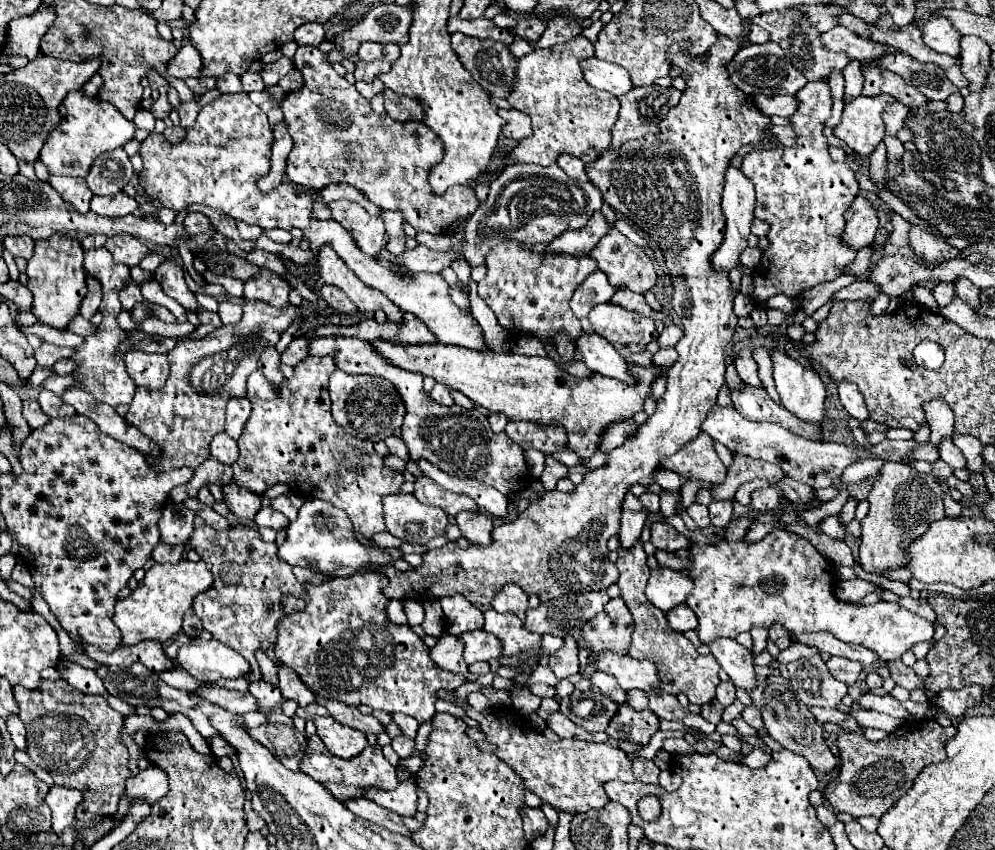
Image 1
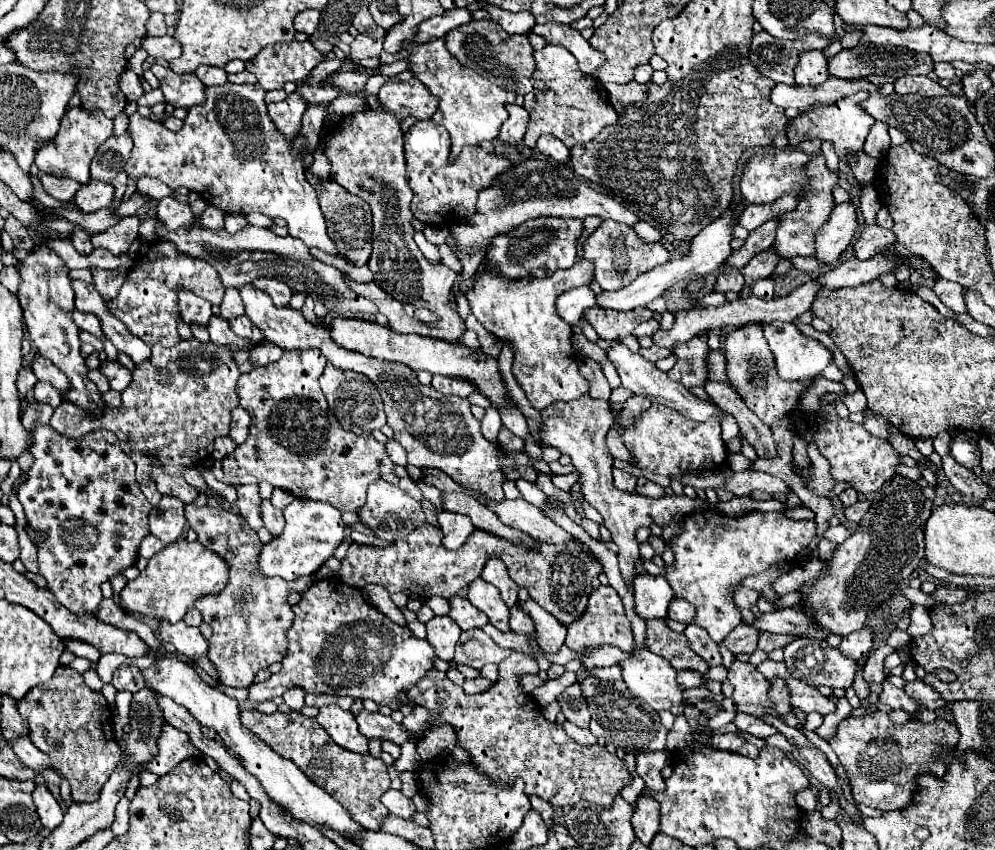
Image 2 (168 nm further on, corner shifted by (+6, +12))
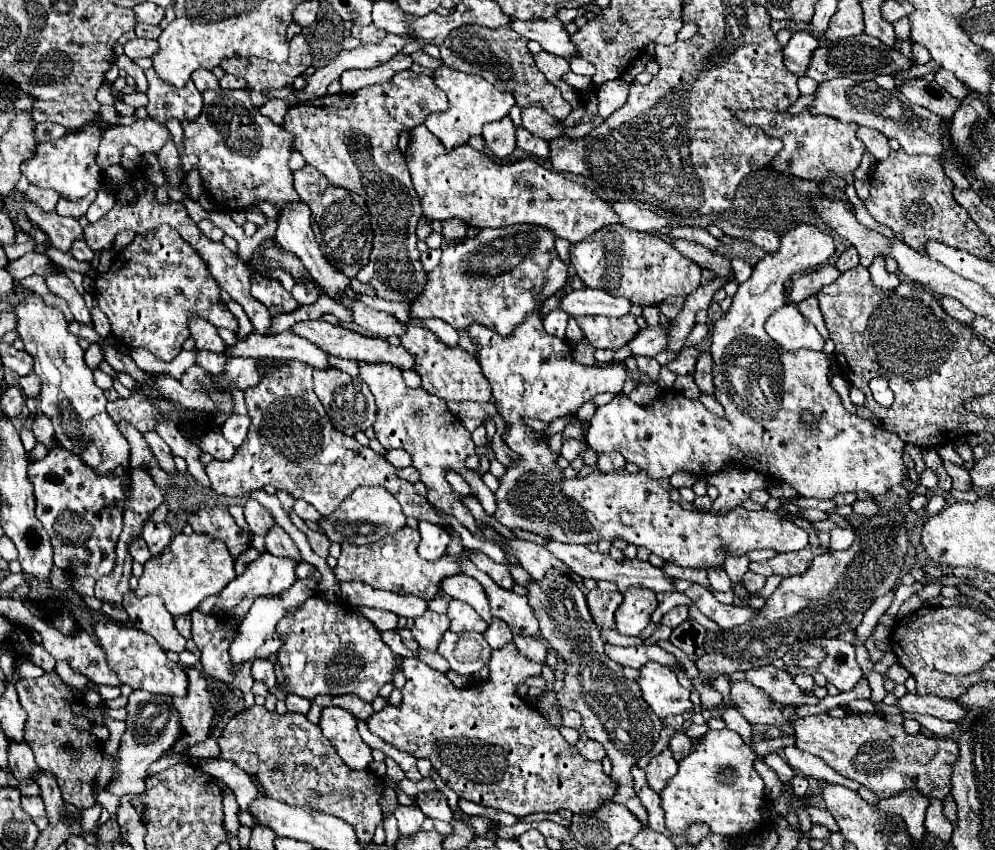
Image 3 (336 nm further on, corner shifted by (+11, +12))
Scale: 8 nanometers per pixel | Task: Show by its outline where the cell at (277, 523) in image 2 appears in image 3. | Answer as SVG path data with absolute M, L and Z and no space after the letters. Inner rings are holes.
M273 526L269 534L265 536L265 546L269 554L277 554L281 558L297 558L297 564L301 562L301 554L289 534L281 526Z

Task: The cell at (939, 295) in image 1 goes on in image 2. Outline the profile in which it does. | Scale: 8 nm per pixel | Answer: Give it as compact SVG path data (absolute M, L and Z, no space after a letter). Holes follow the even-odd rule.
M938 278L938 282L934 282L932 290L936 292L936 296L954 312L966 312L966 304L962 298L962 286L958 286L958 282L950 282L944 278Z

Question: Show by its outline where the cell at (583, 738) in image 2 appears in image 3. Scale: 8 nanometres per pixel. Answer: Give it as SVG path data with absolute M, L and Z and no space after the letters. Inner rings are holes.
M579 738L579 742L577 742L577 750L581 752L581 756L585 756L585 758L589 758L589 760L603 760L605 758L605 750L603 750L603 746L599 746L597 742L593 742L593 740L583 740L583 738Z

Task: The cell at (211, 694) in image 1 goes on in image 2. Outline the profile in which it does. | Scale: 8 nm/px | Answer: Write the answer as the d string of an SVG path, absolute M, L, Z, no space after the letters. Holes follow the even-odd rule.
M318 580L304 594L302 600L292 606L296 618L292 628L286 632L288 652L282 660L282 670L272 674L266 682L254 682L248 686L248 700L264 702L274 696L282 696L288 688L300 686L306 692L316 694L334 694L334 696L352 696L352 698L370 698L380 706L390 706L392 710L400 710L404 704L398 700L400 692L408 692L426 670L434 668L434 648L428 640L416 638L408 626L398 626L382 612L378 612L372 604L366 604L362 590L346 586L340 580Z

